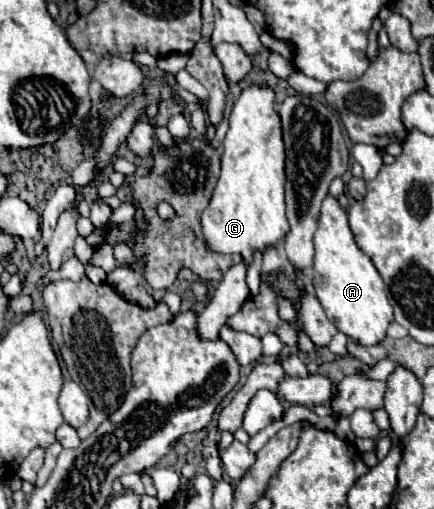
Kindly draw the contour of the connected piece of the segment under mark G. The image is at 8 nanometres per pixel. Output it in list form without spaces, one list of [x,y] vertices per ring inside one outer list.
[[[249,85],[241,91],[239,99],[233,103],[229,115],[229,131],[223,141],[221,155],[221,177],[213,191],[211,203],[203,213],[203,235],[209,247],[217,253],[241,253],[243,261],[251,263],[251,249],[265,249],[267,245],[277,245],[287,235],[285,217],[285,147],[281,135],[281,119],[275,107],[275,93],[267,85]]]

